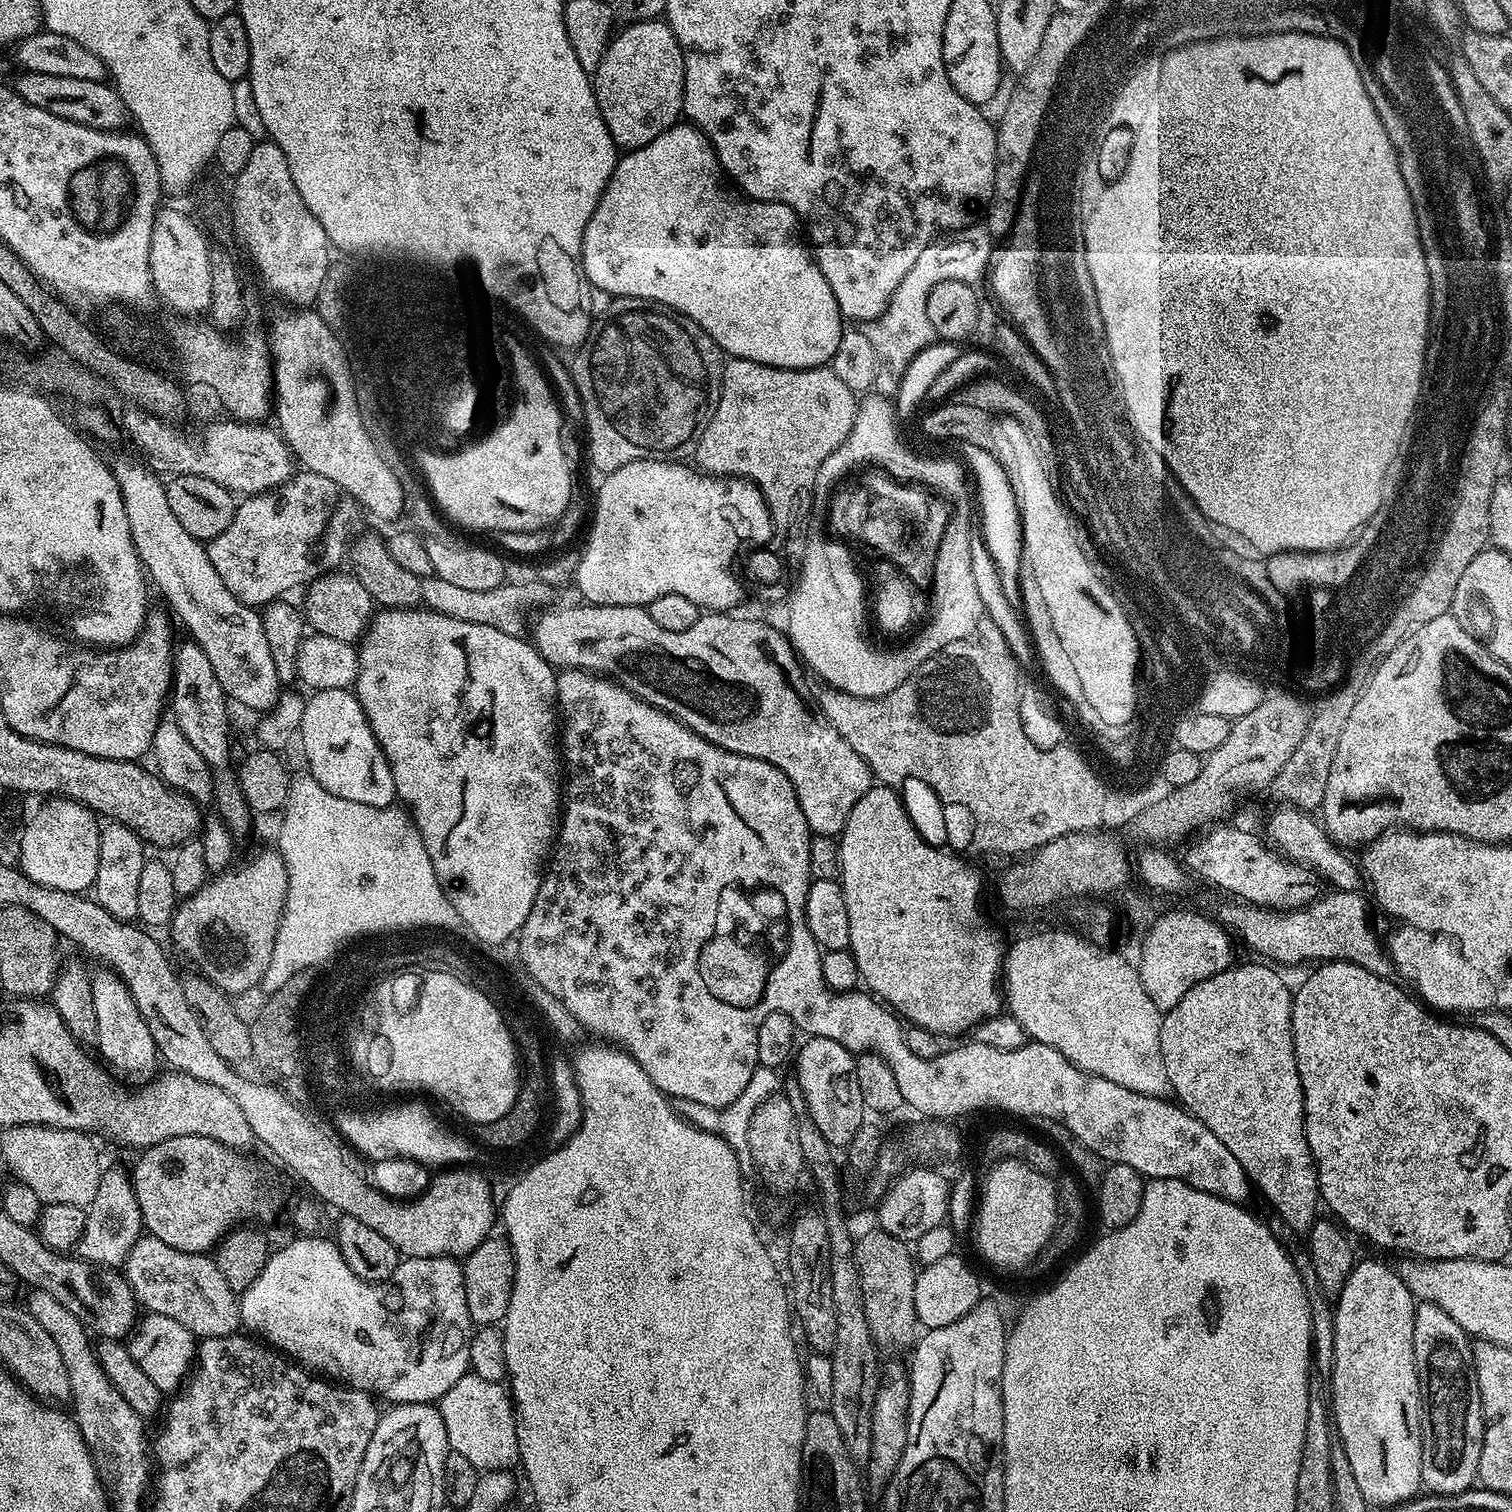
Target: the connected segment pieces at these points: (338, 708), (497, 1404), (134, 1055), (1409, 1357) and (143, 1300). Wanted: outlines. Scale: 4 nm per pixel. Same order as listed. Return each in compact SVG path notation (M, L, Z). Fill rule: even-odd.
M321 688L307 697L305 713L302 716L298 733L298 744L304 747L304 756L308 759L307 771L330 794L338 798L346 798L346 802L362 802L362 806L375 808L391 808L398 797L394 786L394 774L390 770L390 762L378 746L378 738L374 738L374 730L370 730L370 722L358 702L355 691L346 688Z
M469 1372L438 1402L449 1449L465 1455L479 1472L509 1471L519 1463L515 1407L505 1385Z
M111 970L100 971L102 972L92 976L92 1001L98 1017L96 1044L101 1054L104 1055L103 1063L113 1073L121 1072L122 1075L129 1076L132 1080L151 1081L157 1075L158 1053L149 1027L142 1020L142 1015L135 1006L134 998L131 997L126 982Z
M1360 1260L1353 1263L1350 1274L1335 1297L1336 1317L1332 1320L1332 1409L1330 1415L1334 1421L1335 1435L1342 1438L1342 1446L1346 1446L1346 1458L1350 1458L1350 1467L1354 1469L1354 1478L1369 1505L1387 1506L1401 1504L1403 1500L1411 1500L1421 1491L1420 1475L1422 1474L1422 1446L1420 1445L1420 1413L1422 1401L1420 1398L1420 1383L1418 1370L1414 1362L1414 1314L1417 1301L1413 1299L1411 1290L1404 1284L1401 1273L1396 1268L1387 1268L1380 1260Z
M144 1234L124 1259L122 1275L141 1309L182 1322L197 1338L230 1336L241 1327L237 1293L226 1286L226 1278L222 1278L222 1270L218 1270L211 1255L174 1250L174 1246L166 1246L166 1242Z

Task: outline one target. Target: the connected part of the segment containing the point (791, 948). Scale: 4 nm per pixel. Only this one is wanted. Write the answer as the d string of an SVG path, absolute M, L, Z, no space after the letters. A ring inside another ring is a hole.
M579 670L561 671L556 677L556 698L559 711L562 713L562 764L566 769L566 795L562 800L562 819L558 825L554 851L551 853L550 863L543 873L540 889L538 890L538 898L534 898L534 906L530 906L530 914L520 928L520 931L524 934L523 953L524 957L527 957L527 965L533 974L538 977L537 982L541 984L544 991L549 995L555 994L565 997L568 1007L572 1008L586 1024L591 1025L591 1028L605 1035L614 1036L617 1040L624 1040L624 1043L628 1044L628 1048L633 1049L636 1056L640 1057L640 1063L644 1064L648 1072L651 1072L652 1079L656 1080L656 1083L660 1084L661 1088L666 1088L669 1092L680 1093L680 1097L688 1098L695 1102L702 1102L702 1106L710 1108L728 1108L746 1089L746 1084L750 1082L751 1075L754 1074L758 1065L758 1026L762 1026L762 1018L766 1018L766 1014L771 1012L786 1014L796 1023L797 1029L801 1033L808 1032L804 1034L807 1034L809 1037L821 1036L822 1038L830 1038L834 1042L846 1046L849 1052L853 1054L864 1052L864 1046L868 1046L868 1052L877 1052L879 1056L886 1052L886 1048L905 1048L906 1044L900 1042L906 1031L905 1025L879 999L873 998L860 990L838 993L826 986L822 976L822 949L817 944L814 934L810 934L810 926L804 917L806 914L808 886L813 881L812 871L810 870L810 846L812 845L814 833L808 827L806 814L802 814L802 806L796 797L792 780L786 778L786 774L782 774L782 770L778 770L770 762L727 752L725 748L719 748L718 745L711 744L708 740L703 740L701 736L689 730L685 724L678 722L672 716L667 716L665 712L653 707L652 704L647 704L645 700L640 700L632 692L626 691L620 684L607 678L601 678L591 672Z

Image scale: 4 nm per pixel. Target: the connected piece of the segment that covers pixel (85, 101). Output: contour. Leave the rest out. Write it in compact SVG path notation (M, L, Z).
M37 72L19 73L16 82L12 84L24 101L39 109L49 110L58 117L79 125L90 126L100 131L117 131L126 121L126 109L113 85L101 80L59 77L58 75L38 74Z

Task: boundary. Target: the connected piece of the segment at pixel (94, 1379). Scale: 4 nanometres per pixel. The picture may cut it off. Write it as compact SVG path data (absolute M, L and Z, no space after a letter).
M33 1288L27 1294L28 1312L34 1322L38 1322L38 1326L42 1326L42 1330L46 1330L50 1338L54 1338L54 1346L58 1346L62 1354L71 1388L70 1402L74 1404L72 1414L95 1464L96 1476L108 1490L116 1488L116 1484L124 1476L128 1476L128 1456L143 1456L148 1452L145 1419L137 1414L106 1378L105 1371L97 1360L93 1341L88 1341L90 1332L83 1321L42 1289Z

